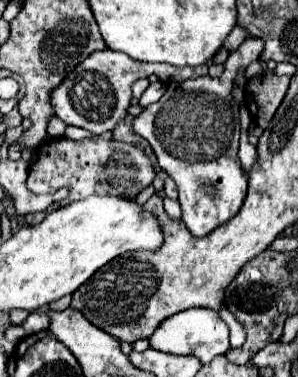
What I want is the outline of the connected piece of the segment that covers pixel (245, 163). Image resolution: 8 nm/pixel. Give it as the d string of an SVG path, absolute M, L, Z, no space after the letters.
M242 135L242 139L240 139L240 149L238 149L238 159L240 159L240 163L242 163L242 169L244 169L244 173L248 173L250 169L252 169L252 165L258 161L258 151L256 151L256 147Z

